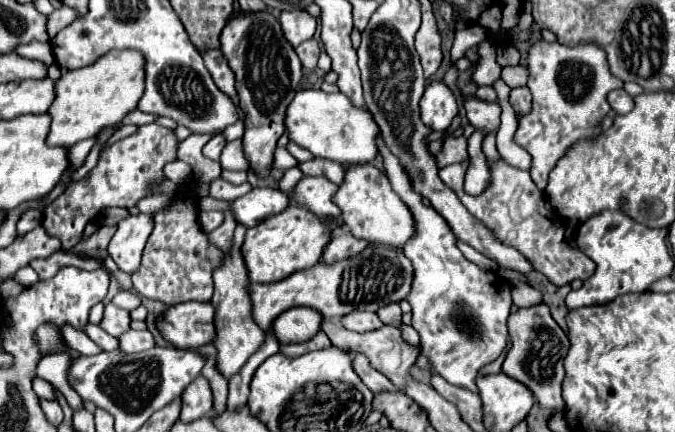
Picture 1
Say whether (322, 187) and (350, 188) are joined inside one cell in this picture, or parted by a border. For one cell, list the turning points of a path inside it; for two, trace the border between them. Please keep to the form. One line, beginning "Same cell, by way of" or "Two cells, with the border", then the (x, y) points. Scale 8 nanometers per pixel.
Two cells, with the border (338, 185), (338, 190), (336, 190), (336, 193), (333, 195), (332, 202), (335, 202), (336, 206), (340, 207), (341, 216), (339, 217), (339, 220)

